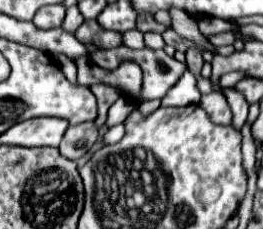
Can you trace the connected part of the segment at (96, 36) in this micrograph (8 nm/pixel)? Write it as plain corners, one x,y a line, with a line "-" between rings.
84,20
84,24
74,32
74,36
82,42
82,44
92,44
92,46
98,46
100,50
104,48
114,48
114,46
120,46
122,44
122,34
116,34
114,30
104,30
96,20
88,22

